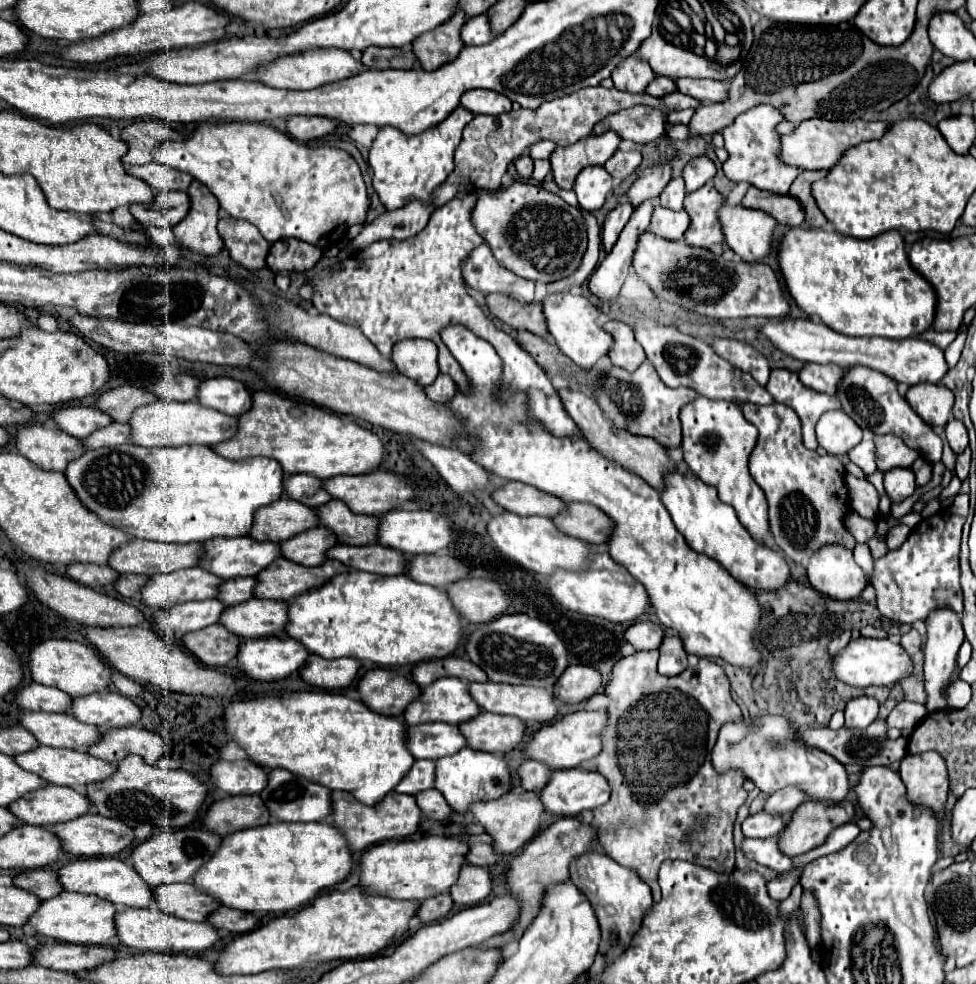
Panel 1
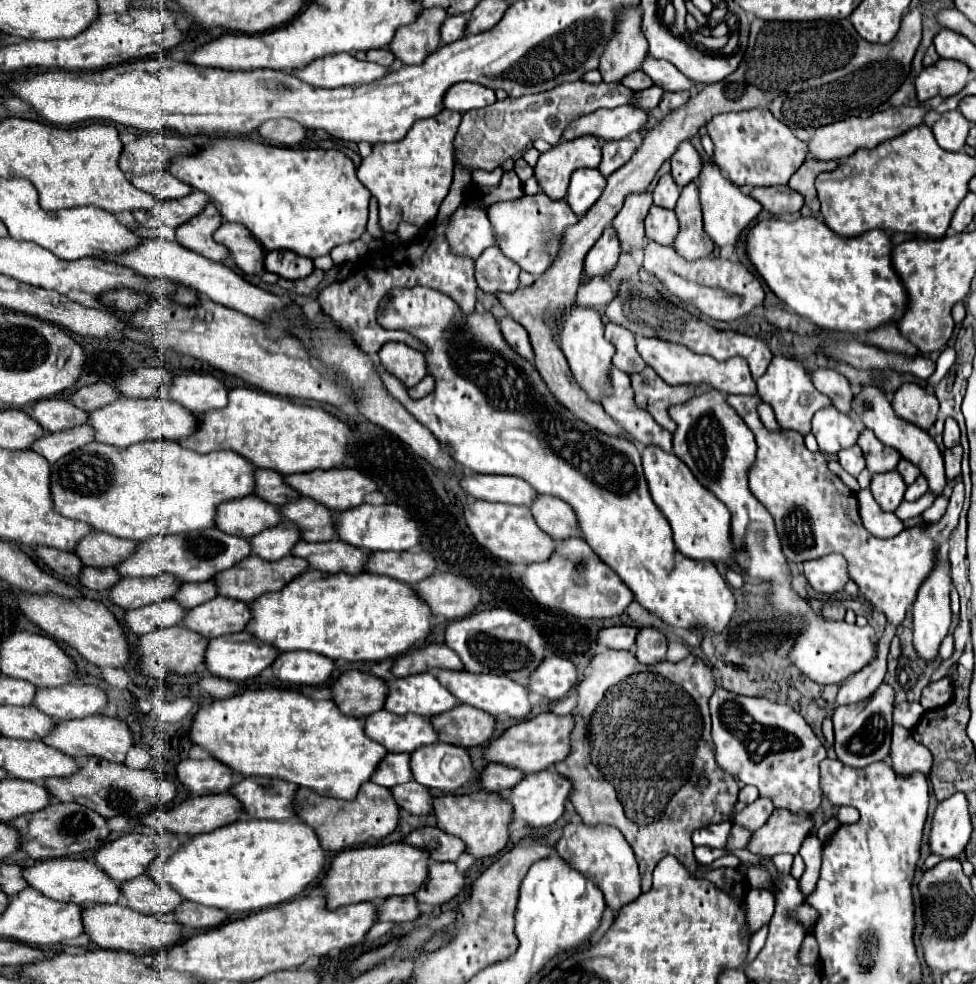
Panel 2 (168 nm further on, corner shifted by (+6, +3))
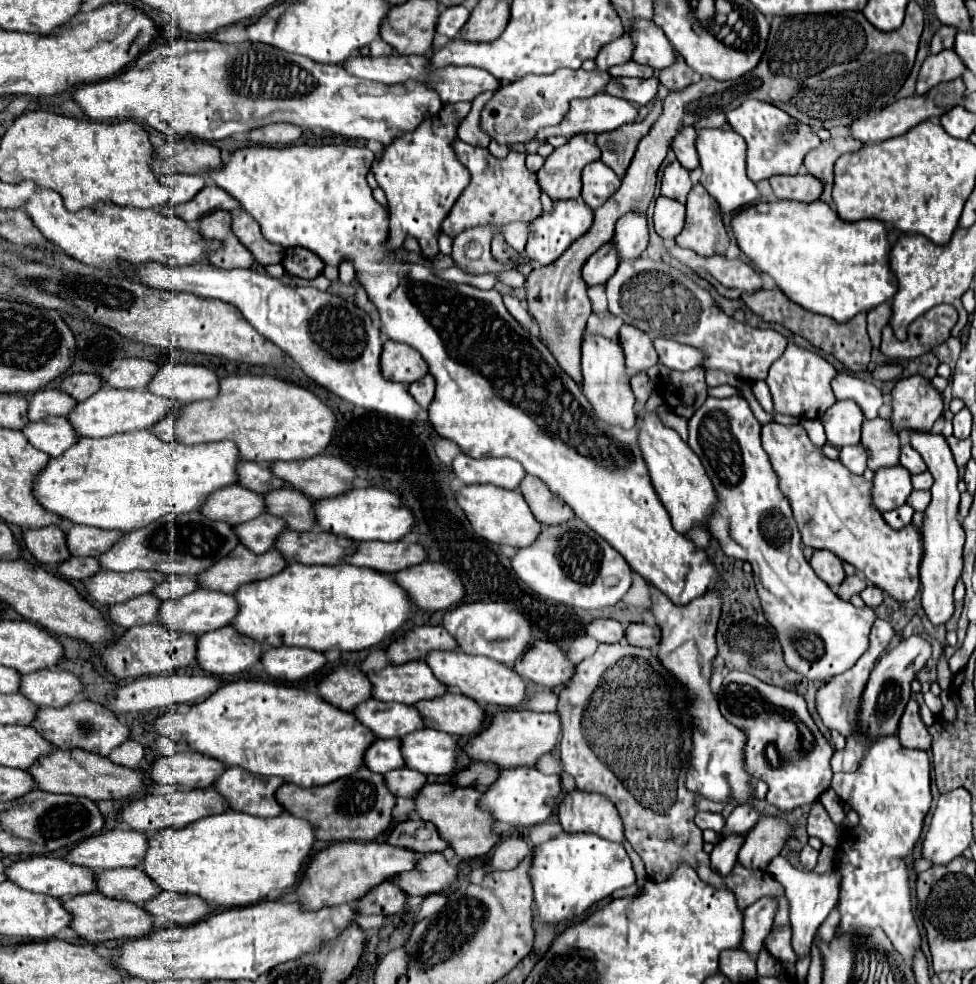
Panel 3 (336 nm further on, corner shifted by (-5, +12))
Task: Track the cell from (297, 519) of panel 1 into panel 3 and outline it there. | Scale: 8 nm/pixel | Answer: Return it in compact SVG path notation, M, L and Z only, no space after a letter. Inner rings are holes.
M224 486L224 490L216 490L208 502L204 502L204 514L206 518L228 522L230 526L248 522L264 512L264 498L248 488L242 486Z

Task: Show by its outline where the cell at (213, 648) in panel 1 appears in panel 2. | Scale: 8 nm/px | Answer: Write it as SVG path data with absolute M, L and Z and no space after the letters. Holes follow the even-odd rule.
M181 625L169 627L169 629L157 629L153 633L141 635L139 637L139 651L141 651L139 665L141 665L141 671L151 675L151 677L157 677L157 679L163 679L161 671L181 673L181 675L195 673L197 667L205 661L207 645L209 645L207 637L197 635L197 633L193 633L193 631L189 631L187 627L181 627Z

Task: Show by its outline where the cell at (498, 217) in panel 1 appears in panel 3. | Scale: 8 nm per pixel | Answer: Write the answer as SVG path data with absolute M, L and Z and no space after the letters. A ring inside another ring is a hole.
M558 200L554 202L552 214L542 214L530 224L530 236L526 246L526 256L538 264L552 264L556 258L560 258L574 240L578 240L582 234L588 232L588 228L594 222L594 212L580 200Z

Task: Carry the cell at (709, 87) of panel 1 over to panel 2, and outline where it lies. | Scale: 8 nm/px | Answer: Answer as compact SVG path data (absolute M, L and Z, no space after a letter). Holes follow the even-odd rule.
M647 57L643 61L643 67L641 67L651 79L655 85L659 85L661 89L665 91L689 91L695 83L681 75L681 71L677 71L677 67L669 61L661 61L661 59L653 59L653 57Z

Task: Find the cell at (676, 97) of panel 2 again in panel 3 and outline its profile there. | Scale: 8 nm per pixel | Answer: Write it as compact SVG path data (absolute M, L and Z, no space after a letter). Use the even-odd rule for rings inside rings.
M676 54L676 62L664 70L658 72L658 80L668 88L668 90L682 90L688 84L692 84L692 70L688 68L688 64L684 62L684 58L680 58L680 54Z

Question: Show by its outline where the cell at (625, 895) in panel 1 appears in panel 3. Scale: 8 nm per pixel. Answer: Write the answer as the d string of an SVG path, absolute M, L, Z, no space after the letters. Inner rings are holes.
M570 790L558 804L558 820L566 832L592 832L612 842L624 842L618 810L600 794Z

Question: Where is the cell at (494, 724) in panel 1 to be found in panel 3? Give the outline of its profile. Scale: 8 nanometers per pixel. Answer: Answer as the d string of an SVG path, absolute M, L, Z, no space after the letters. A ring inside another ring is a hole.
M446 692L442 698L424 700L414 706L424 718L426 728L442 730L452 736L476 734L484 720L484 710L464 694Z

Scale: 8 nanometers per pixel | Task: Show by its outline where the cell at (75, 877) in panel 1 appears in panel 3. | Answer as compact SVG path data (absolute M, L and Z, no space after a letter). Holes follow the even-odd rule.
M30 856L26 860L18 860L6 868L6 878L24 890L38 892L38 894L50 894L60 900L66 900L66 898L72 898L84 892L94 892L94 872L84 866L70 864L64 858Z

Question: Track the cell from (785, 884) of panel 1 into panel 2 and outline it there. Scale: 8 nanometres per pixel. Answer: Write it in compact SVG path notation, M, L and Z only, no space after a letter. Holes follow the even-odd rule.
M751 889L747 895L747 923L755 933L773 917L775 897L771 891L765 889Z

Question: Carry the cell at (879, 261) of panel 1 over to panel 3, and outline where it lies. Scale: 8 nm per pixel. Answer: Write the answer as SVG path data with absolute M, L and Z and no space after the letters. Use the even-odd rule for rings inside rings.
M774 200L756 202L740 210L738 214L734 214L730 228L742 254L754 264L754 268L768 274L792 302L808 308L810 312L830 316L836 322L846 322L858 312L868 312L878 304L892 300L898 290L898 282L888 266L890 244L886 240L886 230L880 220L844 222L838 218L836 210L832 210L822 200L810 204Z

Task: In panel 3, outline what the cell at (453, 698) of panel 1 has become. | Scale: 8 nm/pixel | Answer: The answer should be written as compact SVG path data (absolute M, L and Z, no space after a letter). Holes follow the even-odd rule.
M424 660L406 664L388 664L378 672L366 672L372 684L372 698L380 702L416 704L420 700L438 698L446 692L446 686L436 680L430 666Z

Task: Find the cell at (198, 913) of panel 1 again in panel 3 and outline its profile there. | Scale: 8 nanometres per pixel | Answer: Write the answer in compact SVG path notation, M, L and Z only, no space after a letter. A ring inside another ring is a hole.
M140 868L102 870L94 874L94 880L96 880L96 892L108 898L134 902L138 906L142 906L160 892L160 888Z

